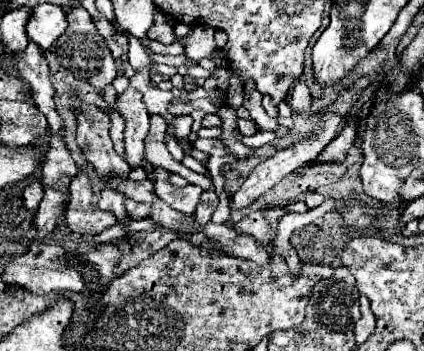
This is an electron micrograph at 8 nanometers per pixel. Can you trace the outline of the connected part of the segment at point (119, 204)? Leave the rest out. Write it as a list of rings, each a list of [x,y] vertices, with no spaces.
[[[105,184],[105,188],[103,188],[103,192],[101,192],[101,198],[99,198],[99,204],[97,204],[97,206],[99,206],[101,210],[113,212],[113,214],[117,216],[119,222],[127,222],[129,216],[127,216],[125,206],[123,206],[125,200],[127,200],[127,198],[125,198],[121,192],[117,192],[117,190],[113,190],[111,186]]]

